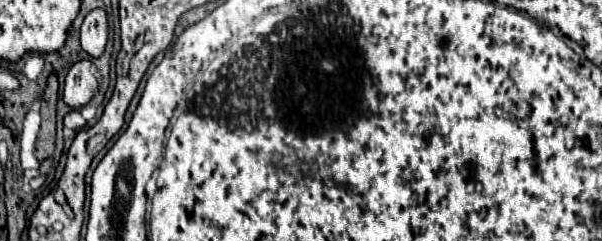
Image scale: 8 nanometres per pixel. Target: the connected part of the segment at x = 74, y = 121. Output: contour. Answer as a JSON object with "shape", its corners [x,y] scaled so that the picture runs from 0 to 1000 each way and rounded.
{"shape":[[[115,461],[115,469],[108,477],[108,494],[105,494],[105,519],[108,519],[108,527],[115,527],[115,535],[131,544],[131,535],[138,535],[145,510],[141,510],[141,494],[135,485],[135,469],[131,469],[131,461]]]}

